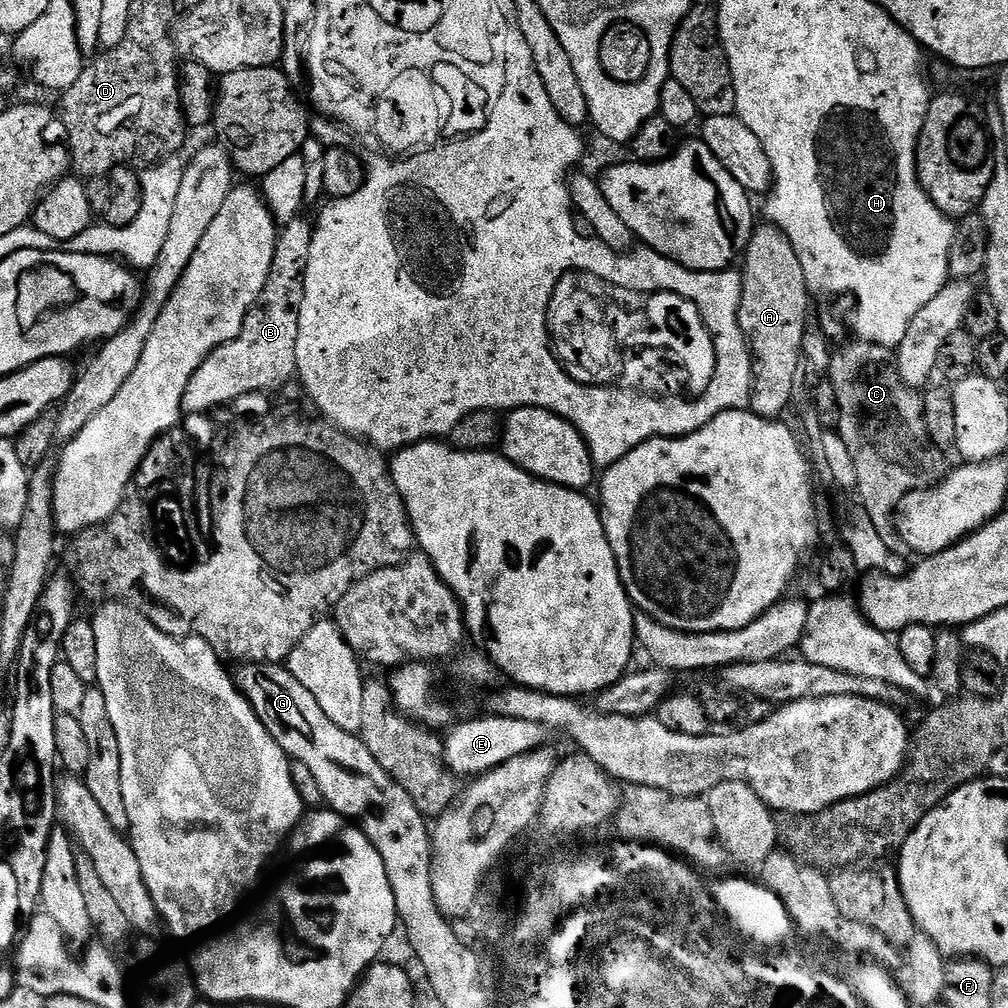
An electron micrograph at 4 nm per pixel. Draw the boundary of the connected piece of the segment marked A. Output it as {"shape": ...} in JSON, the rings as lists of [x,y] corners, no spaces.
{"shape":[[[764,222],[752,233],[747,248],[742,252],[742,275],[744,290],[740,303],[740,325],[748,347],[752,349],[752,402],[751,411],[768,420],[783,417],[783,412],[792,404],[792,395],[796,392],[796,375],[800,372],[800,355],[804,352],[804,335],[808,332],[808,296],[810,289],[802,262],[786,234],[775,224]]]}

